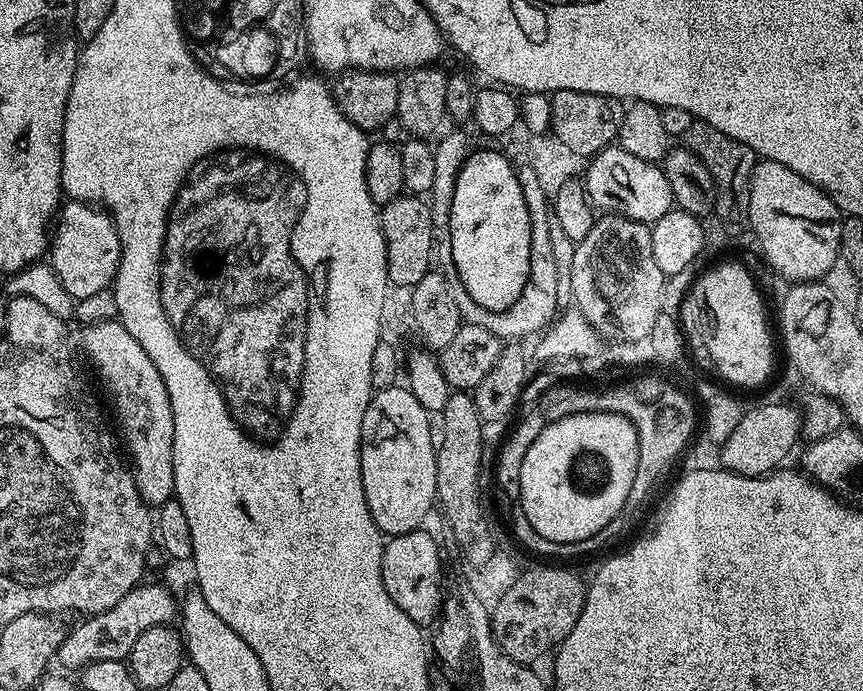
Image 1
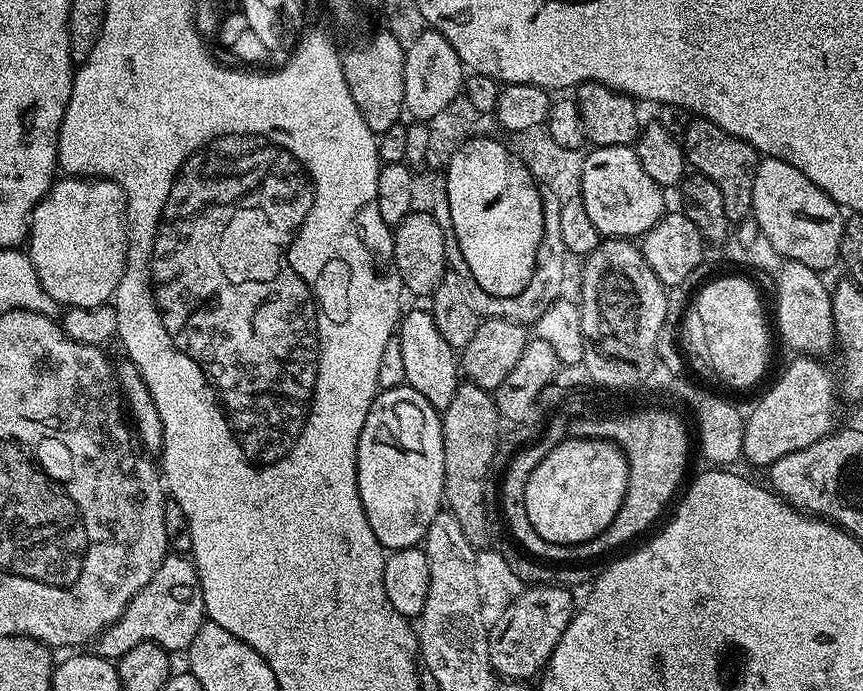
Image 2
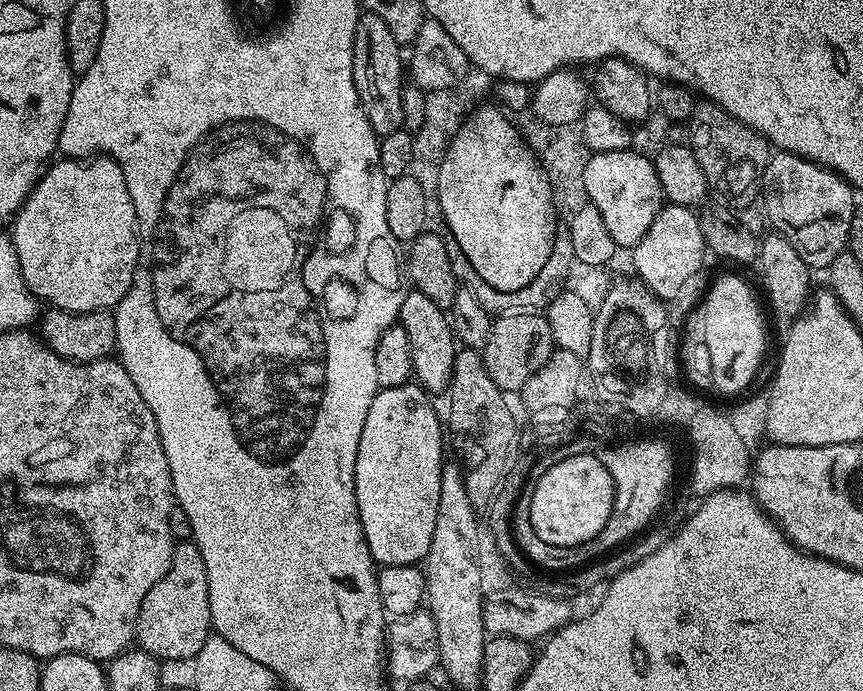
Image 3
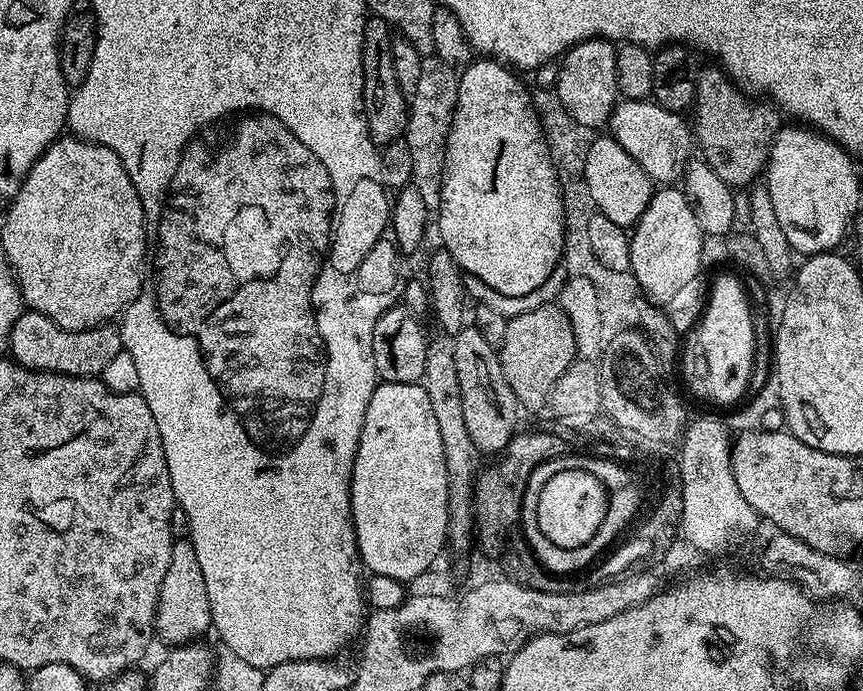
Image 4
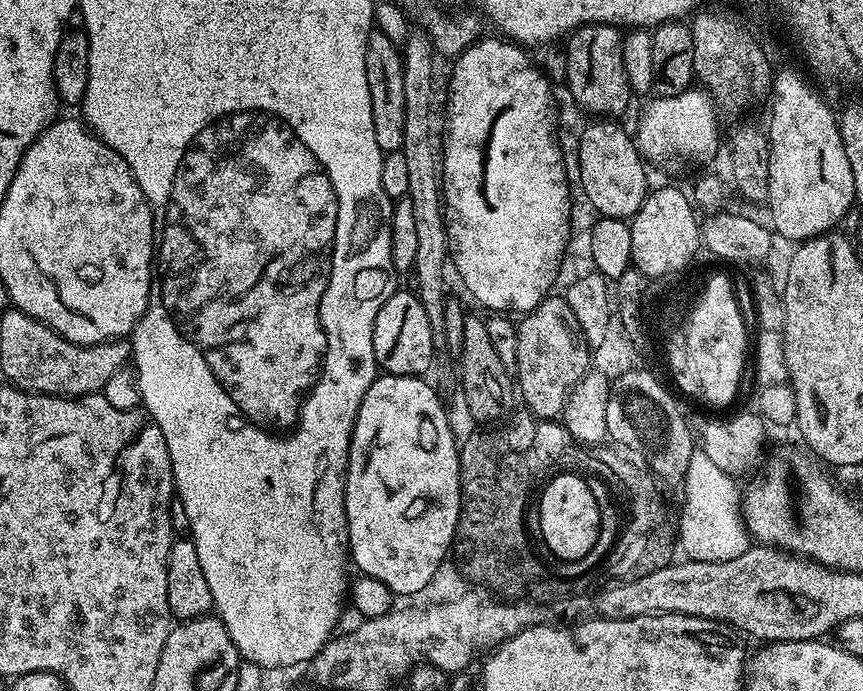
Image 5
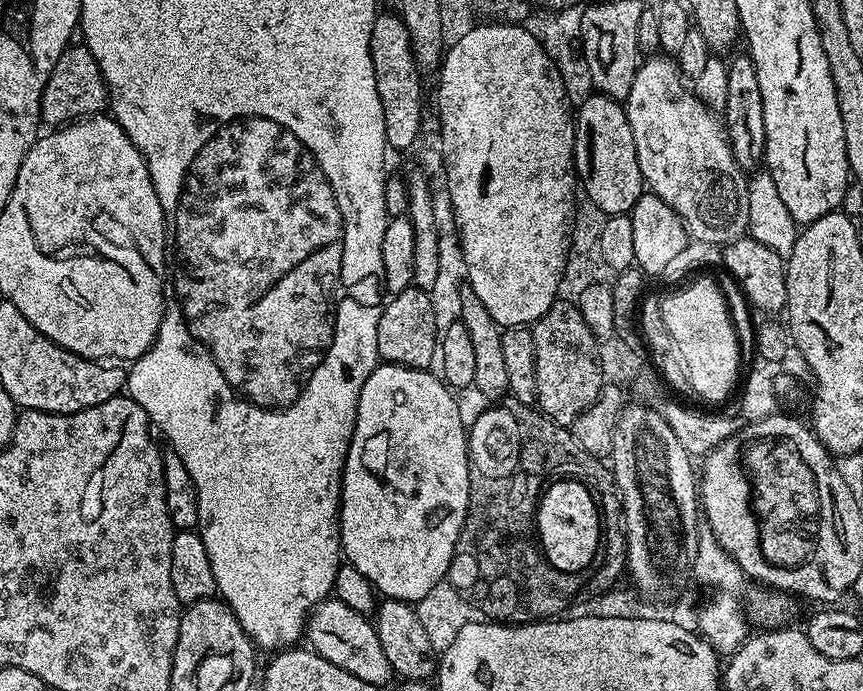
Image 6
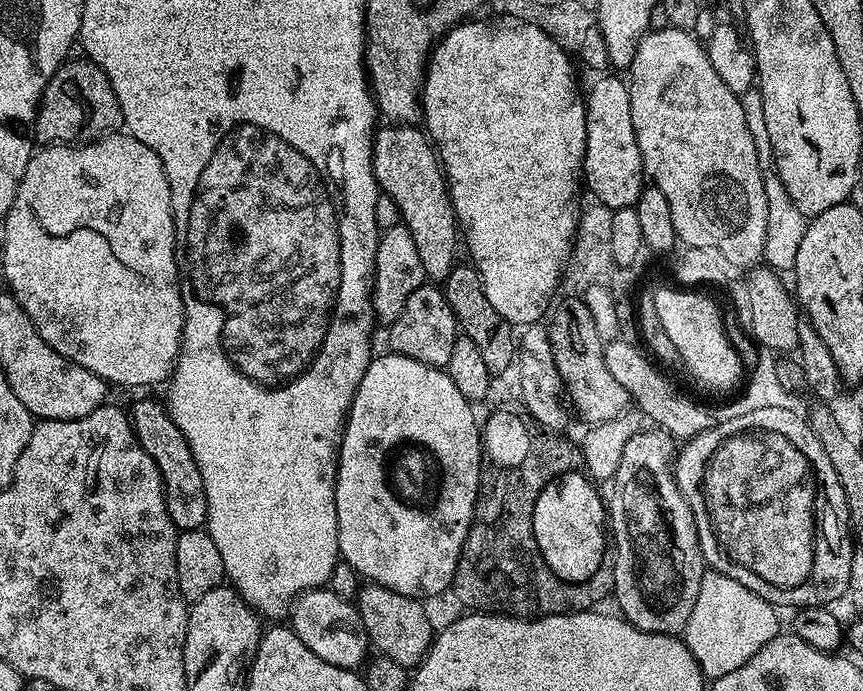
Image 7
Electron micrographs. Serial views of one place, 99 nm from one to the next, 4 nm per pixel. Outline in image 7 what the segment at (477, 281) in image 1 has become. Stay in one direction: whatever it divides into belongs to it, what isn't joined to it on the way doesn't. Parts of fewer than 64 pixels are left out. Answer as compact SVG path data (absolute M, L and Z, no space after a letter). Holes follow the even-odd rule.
M493 15L491 18L465 19L447 29L443 35L441 40L439 37L438 43L429 55L424 74L422 120L423 123L428 123L426 132L434 141L446 177L448 194L452 198L452 209L456 211L456 223L462 233L463 243L464 240L468 243L468 252L472 255L471 267L475 268L482 278L482 286L486 290L486 298L490 298L490 306L494 306L494 310L498 310L498 314L502 314L502 318L506 318L508 324L513 326L535 324L545 319L546 313L553 307L561 291L564 271L571 258L576 227L579 225L580 208L576 205L575 196L576 186L584 175L586 98L582 94L576 96L576 88L572 88L572 72L568 72L568 60L564 60L568 52L537 24L531 24L514 16Z

